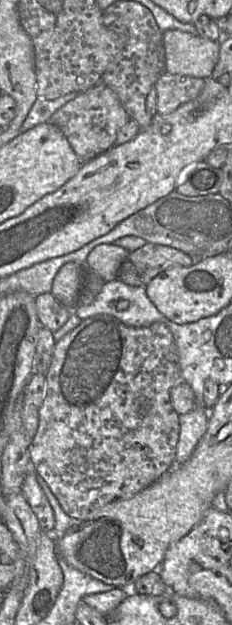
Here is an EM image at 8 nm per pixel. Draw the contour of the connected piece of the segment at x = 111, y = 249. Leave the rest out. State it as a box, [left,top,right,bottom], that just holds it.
[84,243,129,282]

